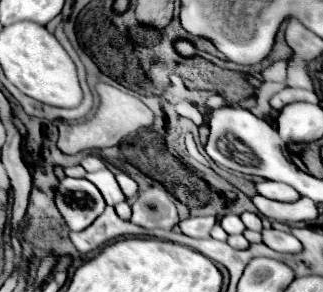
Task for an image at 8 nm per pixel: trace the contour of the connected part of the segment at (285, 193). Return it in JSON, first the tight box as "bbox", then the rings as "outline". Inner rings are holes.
{"bbox":[257,181,301,203],"outline":[[[261,181],[261,183],[257,183],[257,191],[267,199],[289,201],[289,203],[297,201],[301,197],[293,187],[289,187],[285,183],[277,183],[277,181]]]}

